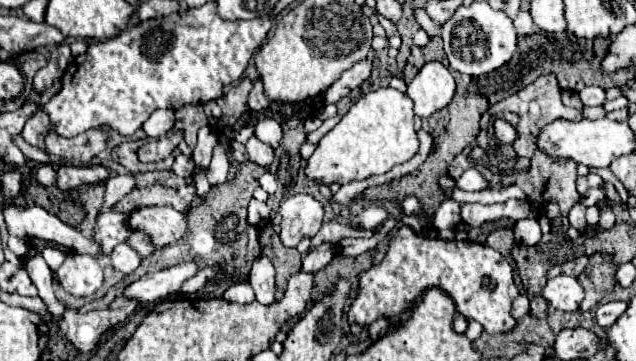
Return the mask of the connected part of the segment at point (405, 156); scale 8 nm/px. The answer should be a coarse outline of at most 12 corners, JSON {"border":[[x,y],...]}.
{"border":[[365,94],[319,140],[307,178],[347,184],[419,150],[411,98]]}

